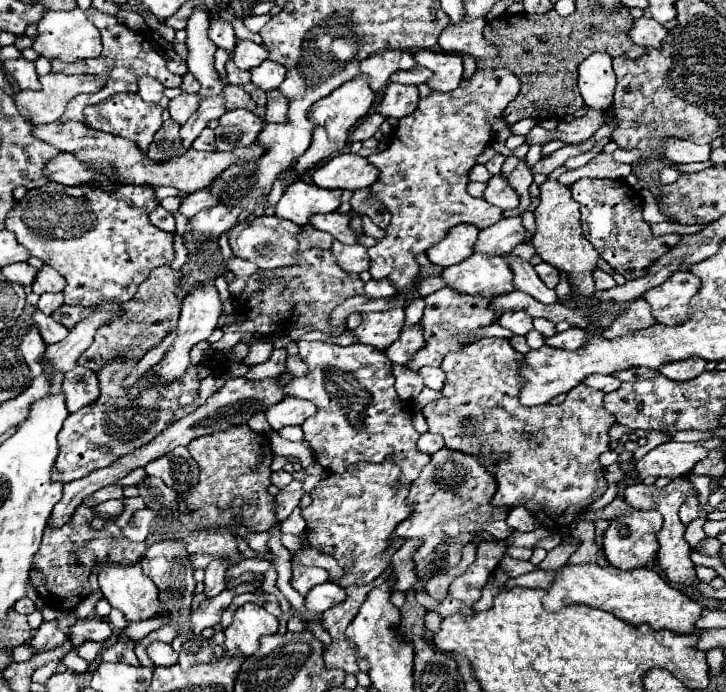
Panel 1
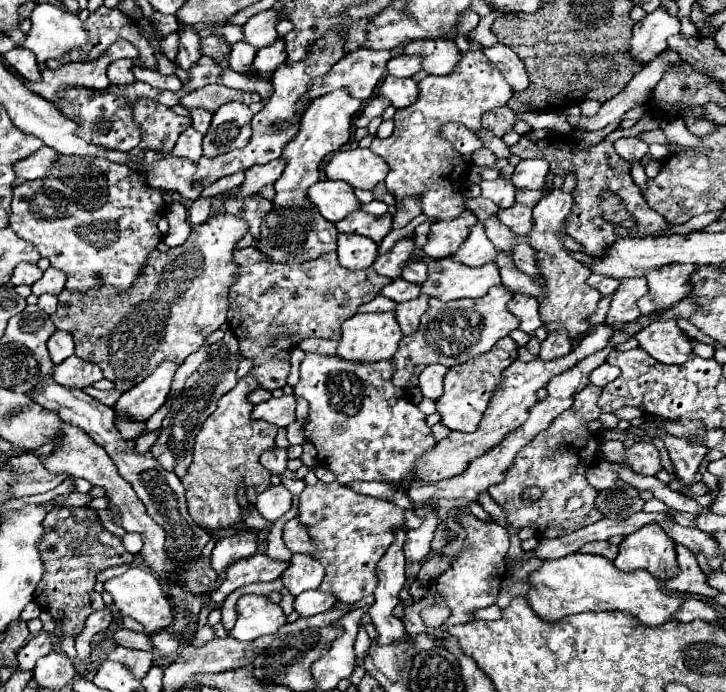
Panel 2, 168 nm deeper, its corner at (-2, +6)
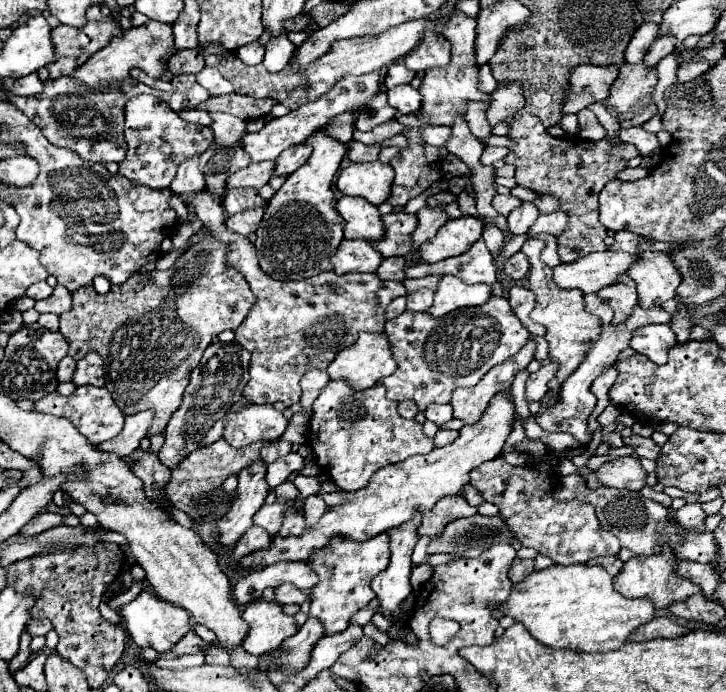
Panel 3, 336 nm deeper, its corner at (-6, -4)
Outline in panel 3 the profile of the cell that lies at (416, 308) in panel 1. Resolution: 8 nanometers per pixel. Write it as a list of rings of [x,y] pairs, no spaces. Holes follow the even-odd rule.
[[[447,274],[441,278],[435,292],[435,302],[429,314],[443,316],[465,306],[481,306],[491,298],[491,284],[465,284],[461,278]]]

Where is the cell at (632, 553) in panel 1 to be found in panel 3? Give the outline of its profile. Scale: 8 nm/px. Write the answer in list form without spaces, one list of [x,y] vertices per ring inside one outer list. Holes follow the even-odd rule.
[[[657,546],[655,554],[651,556],[633,556],[625,562],[623,570],[615,576],[615,590],[621,592],[627,598],[643,598],[647,596],[649,600],[653,600],[653,606],[659,608],[667,608],[669,604],[677,602],[677,600],[685,600],[691,594],[701,592],[697,584],[693,584],[691,580],[683,578],[677,574],[677,558],[669,548]]]

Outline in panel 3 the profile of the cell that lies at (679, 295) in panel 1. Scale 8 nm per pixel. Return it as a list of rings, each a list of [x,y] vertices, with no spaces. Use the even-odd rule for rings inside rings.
[[[645,246],[639,252],[643,252],[647,260],[643,260],[643,264],[635,264],[629,272],[637,284],[639,306],[643,310],[661,308],[663,302],[677,296],[675,290],[681,284],[681,274],[667,252],[653,252]]]

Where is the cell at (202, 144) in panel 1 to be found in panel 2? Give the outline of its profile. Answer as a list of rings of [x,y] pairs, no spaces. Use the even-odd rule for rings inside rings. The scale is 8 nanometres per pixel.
[[[195,108],[195,110],[189,110],[191,112],[191,120],[193,120],[193,128],[195,130],[199,130],[201,134],[205,134],[207,132],[207,128],[209,128],[209,124],[211,124],[211,112],[207,112],[207,110],[203,110],[203,108]]]

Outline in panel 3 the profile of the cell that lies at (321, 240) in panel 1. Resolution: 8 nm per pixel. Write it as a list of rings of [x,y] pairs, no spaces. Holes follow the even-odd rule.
[[[327,126],[317,128],[303,144],[313,148],[309,160],[293,172],[269,200],[257,230],[255,248],[259,264],[265,274],[277,280],[305,280],[319,272],[333,270],[331,258],[343,240],[343,220],[339,220],[335,212],[337,198],[331,190],[331,182],[347,148],[327,132]]]

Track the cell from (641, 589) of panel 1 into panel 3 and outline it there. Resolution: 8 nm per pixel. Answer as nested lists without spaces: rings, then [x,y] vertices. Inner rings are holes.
[[[553,564],[545,570],[535,570],[513,586],[507,602],[499,608],[525,624],[541,644],[581,652],[617,650],[627,642],[631,632],[655,618],[655,606],[649,598],[625,598],[615,590],[613,576],[607,570],[587,564]]]

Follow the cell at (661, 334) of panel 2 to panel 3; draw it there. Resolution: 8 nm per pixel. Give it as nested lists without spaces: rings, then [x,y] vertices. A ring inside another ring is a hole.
[[[649,324],[639,328],[631,338],[631,348],[647,356],[655,364],[667,364],[667,352],[677,344],[677,336],[669,324]]]

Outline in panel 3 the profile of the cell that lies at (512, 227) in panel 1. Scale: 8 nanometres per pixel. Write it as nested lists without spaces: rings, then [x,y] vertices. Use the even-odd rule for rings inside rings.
[[[477,240],[465,254],[459,254],[455,258],[447,258],[443,262],[435,262],[435,264],[415,264],[415,266],[407,266],[405,268],[407,278],[423,278],[423,276],[433,276],[433,274],[453,274],[459,276],[463,282],[467,284],[493,284],[497,280],[497,268],[495,268],[495,260],[489,254],[485,240]]]

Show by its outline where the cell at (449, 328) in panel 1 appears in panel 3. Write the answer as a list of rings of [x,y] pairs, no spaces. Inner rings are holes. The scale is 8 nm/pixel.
[[[493,296],[483,306],[471,306],[471,308],[459,308],[451,314],[445,314],[441,318],[433,318],[431,314],[415,314],[415,312],[403,312],[395,320],[389,320],[385,324],[387,338],[395,346],[395,358],[399,362],[399,368],[381,380],[381,384],[387,388],[387,398],[403,402],[413,400],[419,410],[425,410],[427,404],[439,402],[447,404],[451,400],[451,392],[459,386],[475,386],[483,374],[487,374],[493,366],[505,362],[511,358],[519,348],[523,348],[529,340],[527,328],[517,320],[517,316],[511,312],[509,300],[505,296]]]

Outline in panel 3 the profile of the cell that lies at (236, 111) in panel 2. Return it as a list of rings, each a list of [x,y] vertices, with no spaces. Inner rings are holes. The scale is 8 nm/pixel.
[[[215,112],[211,114],[211,118],[213,142],[209,150],[201,154],[199,168],[203,168],[207,188],[211,188],[211,192],[223,198],[227,178],[251,164],[251,158],[241,144],[243,136],[247,134],[247,124],[245,120],[223,112]]]

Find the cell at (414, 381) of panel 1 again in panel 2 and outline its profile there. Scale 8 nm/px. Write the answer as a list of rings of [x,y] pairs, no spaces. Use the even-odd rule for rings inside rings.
[[[393,312],[357,313],[353,318],[345,320],[341,326],[337,358],[349,360],[349,362],[363,362],[363,364],[389,360],[397,352],[397,344],[401,338],[403,334]]]

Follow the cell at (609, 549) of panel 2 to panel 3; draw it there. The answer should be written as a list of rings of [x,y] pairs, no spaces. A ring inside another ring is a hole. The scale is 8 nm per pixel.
[[[601,556],[601,558],[593,558],[593,560],[589,560],[587,564],[603,566],[603,568],[605,568],[609,574],[613,574],[613,576],[617,576],[619,570],[621,570],[621,566],[623,566],[623,562],[621,562],[617,556]]]

